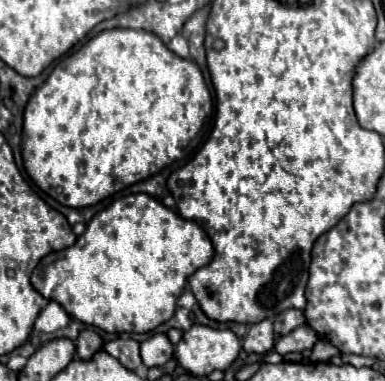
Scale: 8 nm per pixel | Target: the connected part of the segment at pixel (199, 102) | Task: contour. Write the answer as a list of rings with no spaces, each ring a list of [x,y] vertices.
[[[107,29],[107,31],[101,31],[99,35],[95,35],[93,39],[89,39],[79,51],[61,59],[53,67],[47,81],[29,97],[29,101],[25,105],[25,121],[23,121],[23,165],[25,165],[27,175],[35,181],[35,185],[41,191],[45,191],[49,197],[57,199],[61,205],[75,207],[75,209],[89,207],[113,193],[119,193],[121,189],[125,189],[137,181],[143,181],[147,177],[159,173],[163,167],[171,165],[173,161],[189,157],[199,147],[199,135],[203,129],[203,121],[211,115],[211,111],[213,111],[211,93],[205,85],[201,69],[197,67],[197,63],[193,63],[193,59],[183,59],[183,57],[175,55],[173,51],[169,51],[155,33],[149,33],[143,29]]]

